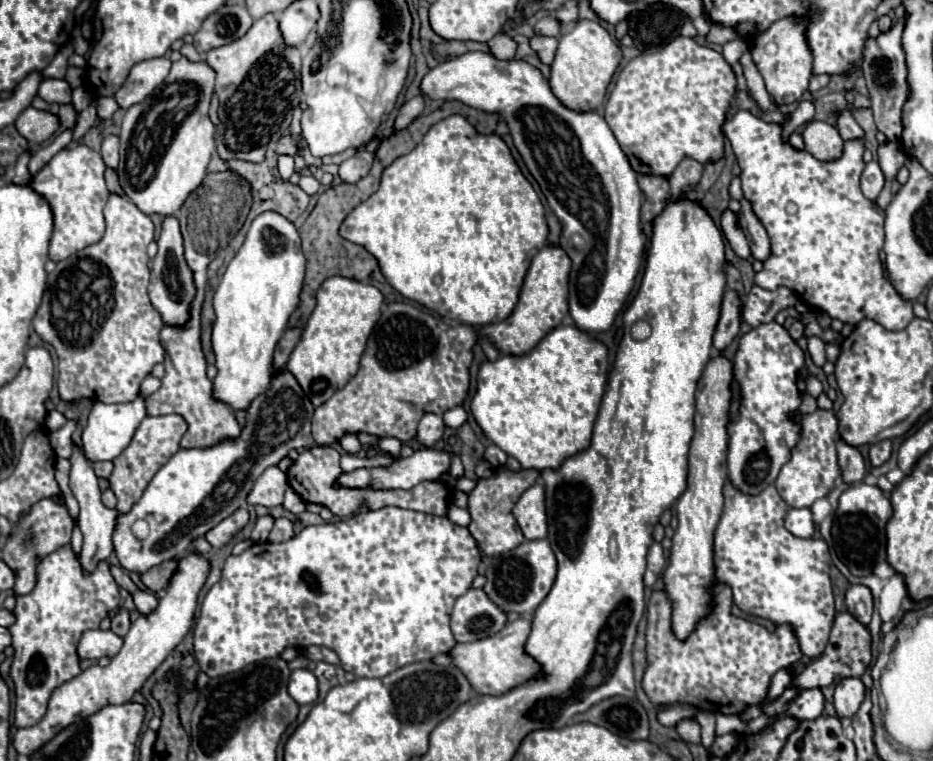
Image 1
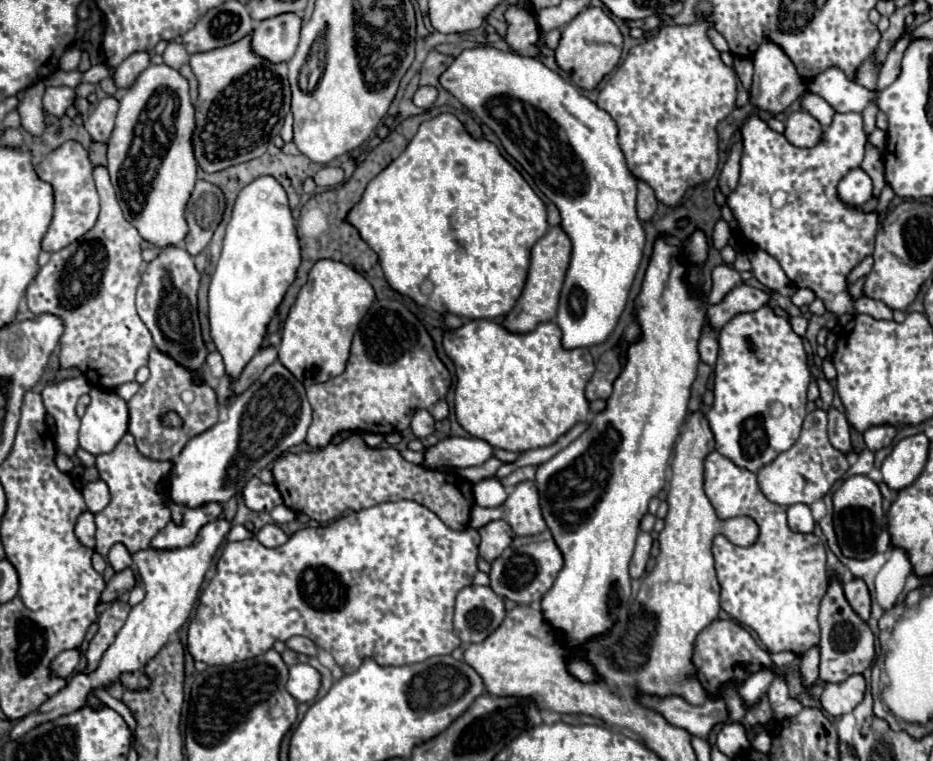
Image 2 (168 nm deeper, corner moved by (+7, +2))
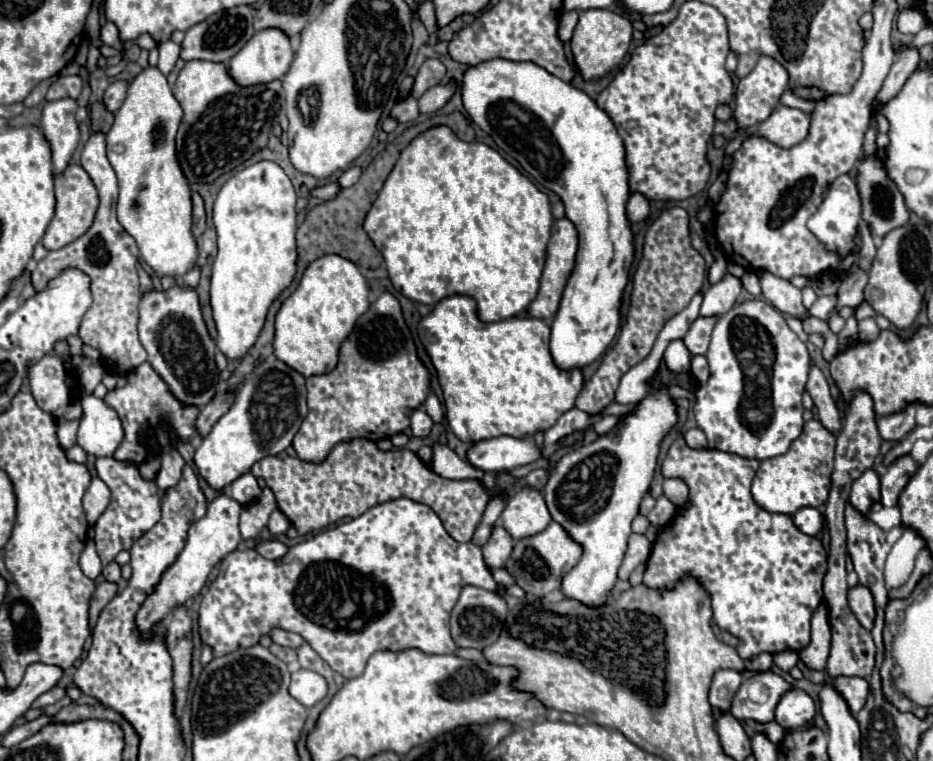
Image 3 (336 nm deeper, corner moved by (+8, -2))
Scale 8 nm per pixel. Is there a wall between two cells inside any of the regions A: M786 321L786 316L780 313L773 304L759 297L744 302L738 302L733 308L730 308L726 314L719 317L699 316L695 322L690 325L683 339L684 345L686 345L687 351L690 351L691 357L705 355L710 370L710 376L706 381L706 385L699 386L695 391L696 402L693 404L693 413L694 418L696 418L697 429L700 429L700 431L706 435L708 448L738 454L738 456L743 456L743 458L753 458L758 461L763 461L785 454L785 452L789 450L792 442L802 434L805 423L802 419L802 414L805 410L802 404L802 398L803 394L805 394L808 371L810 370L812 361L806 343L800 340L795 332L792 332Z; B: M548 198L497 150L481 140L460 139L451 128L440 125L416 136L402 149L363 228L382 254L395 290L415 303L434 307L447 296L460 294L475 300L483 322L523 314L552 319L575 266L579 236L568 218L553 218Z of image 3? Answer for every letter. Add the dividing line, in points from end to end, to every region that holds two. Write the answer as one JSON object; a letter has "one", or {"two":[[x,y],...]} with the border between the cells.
{"A":{"two":[[717,317],[712,326],[705,354]]},"B":{"two":[[554,218],[546,244],[539,288],[526,313]]}}

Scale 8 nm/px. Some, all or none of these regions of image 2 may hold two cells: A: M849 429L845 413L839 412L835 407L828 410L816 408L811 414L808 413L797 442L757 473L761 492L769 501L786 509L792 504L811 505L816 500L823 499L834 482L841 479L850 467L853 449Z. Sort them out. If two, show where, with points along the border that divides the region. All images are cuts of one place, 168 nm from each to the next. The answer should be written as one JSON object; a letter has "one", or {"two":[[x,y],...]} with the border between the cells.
{"A":{"two":[[827,410],[828,441],[850,458]]}}

